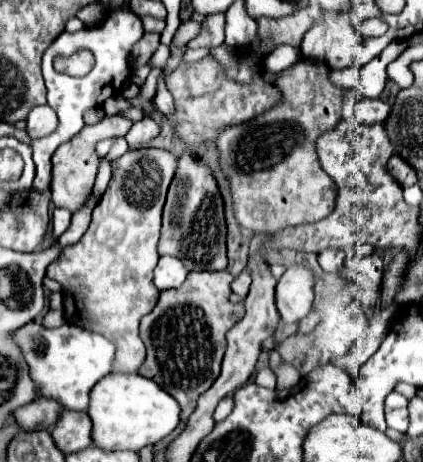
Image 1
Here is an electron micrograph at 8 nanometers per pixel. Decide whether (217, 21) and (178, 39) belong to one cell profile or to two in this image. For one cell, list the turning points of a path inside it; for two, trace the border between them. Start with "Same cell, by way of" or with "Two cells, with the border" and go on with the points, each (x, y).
Two cells, with the border (189, 47), (190, 41), (192, 39), (195, 39), (197, 36), (200, 36), (200, 31), (202, 28), (201, 18)

